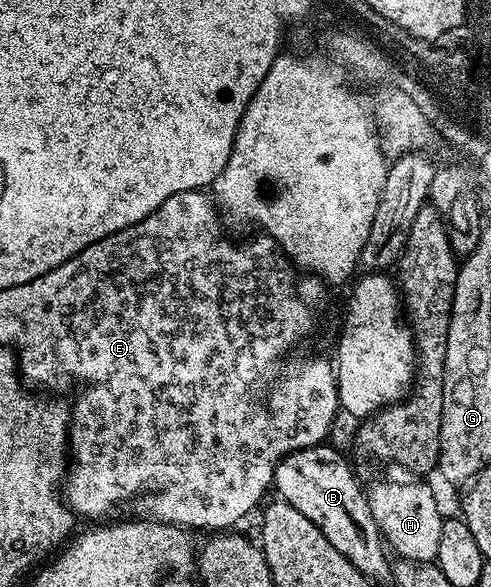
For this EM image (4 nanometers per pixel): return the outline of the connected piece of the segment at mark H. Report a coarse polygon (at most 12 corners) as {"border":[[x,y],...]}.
{"border":[[424,480],[367,487],[393,555],[435,563],[444,518]]}

